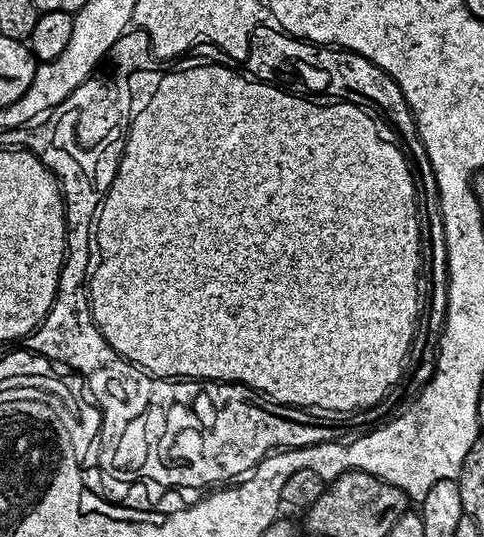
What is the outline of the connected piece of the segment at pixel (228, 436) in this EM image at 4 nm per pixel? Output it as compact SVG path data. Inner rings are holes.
M278 29L273 32L271 50L267 50L267 60L263 58L263 68L261 64L245 64L245 68L259 72L263 82L287 82L295 88L295 94L313 100L355 104L377 123L384 138L394 141L401 156L405 156L405 164L413 176L415 200L419 204L417 296L421 313L415 323L415 335L407 353L399 395L388 396L368 410L316 412L301 406L282 406L280 402L272 402L267 395L250 390L239 382L213 380L205 388L148 381L137 366L122 358L106 340L99 342L103 334L91 315L89 286L85 281L89 264L87 266L81 258L68 257L59 274L55 293L55 310L51 315L55 326L47 326L39 338L31 338L31 346L35 346L35 350L51 350L59 336L59 326L67 326L67 334L63 334L63 358L67 358L67 362L75 362L75 366L79 366L79 374L87 374L88 388L97 390L105 411L105 436L113 436L115 440L117 464L150 474L161 482L203 483L225 478L246 469L259 458L259 454L263 454L263 450L267 450L267 446L279 446L279 442L352 442L355 438L369 436L369 432L398 418L411 405L413 396L418 395L430 380L439 352L439 337L447 322L449 272L437 176L433 176L429 152L425 152L425 144L419 139L419 129L401 88L365 56L326 44L318 46L302 37L288 36Z

